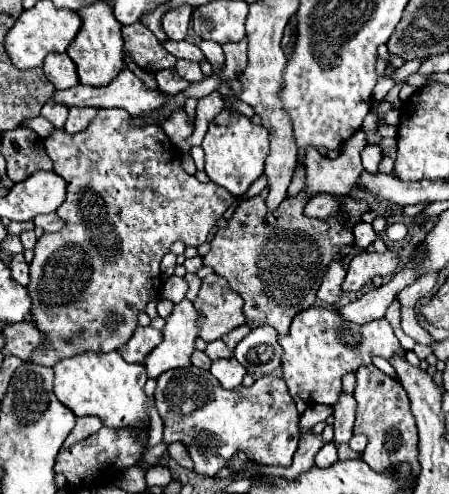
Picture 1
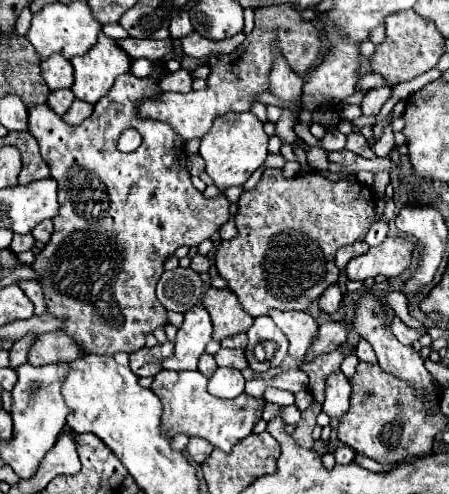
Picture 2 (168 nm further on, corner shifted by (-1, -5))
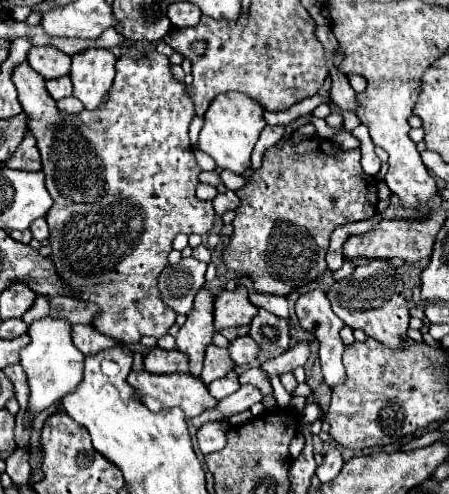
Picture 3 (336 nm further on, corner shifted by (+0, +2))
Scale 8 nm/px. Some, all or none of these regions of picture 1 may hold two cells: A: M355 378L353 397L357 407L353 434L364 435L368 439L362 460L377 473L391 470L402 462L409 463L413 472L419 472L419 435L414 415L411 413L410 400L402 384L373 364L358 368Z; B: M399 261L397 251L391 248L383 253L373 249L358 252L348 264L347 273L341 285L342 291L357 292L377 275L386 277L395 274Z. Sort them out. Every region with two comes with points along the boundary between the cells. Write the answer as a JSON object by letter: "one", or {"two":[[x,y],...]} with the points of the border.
{"A":"one","B":"one"}

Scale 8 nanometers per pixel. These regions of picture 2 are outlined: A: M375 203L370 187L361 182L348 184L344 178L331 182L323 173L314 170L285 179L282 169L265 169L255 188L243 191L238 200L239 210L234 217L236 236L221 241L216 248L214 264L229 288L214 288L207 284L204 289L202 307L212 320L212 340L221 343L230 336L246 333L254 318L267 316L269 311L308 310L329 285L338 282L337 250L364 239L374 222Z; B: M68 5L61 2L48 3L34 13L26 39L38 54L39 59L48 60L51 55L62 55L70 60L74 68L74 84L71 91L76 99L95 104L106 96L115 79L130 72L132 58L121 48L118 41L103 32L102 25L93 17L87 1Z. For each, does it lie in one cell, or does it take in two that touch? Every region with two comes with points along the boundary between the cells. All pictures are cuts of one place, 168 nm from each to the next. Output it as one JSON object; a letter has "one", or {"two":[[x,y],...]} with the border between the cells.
{"A":{"two":[[229,287],[235,294],[239,305],[253,319]]},"B":{"two":[[101,29],[97,34],[95,43],[89,49],[69,59]]}}

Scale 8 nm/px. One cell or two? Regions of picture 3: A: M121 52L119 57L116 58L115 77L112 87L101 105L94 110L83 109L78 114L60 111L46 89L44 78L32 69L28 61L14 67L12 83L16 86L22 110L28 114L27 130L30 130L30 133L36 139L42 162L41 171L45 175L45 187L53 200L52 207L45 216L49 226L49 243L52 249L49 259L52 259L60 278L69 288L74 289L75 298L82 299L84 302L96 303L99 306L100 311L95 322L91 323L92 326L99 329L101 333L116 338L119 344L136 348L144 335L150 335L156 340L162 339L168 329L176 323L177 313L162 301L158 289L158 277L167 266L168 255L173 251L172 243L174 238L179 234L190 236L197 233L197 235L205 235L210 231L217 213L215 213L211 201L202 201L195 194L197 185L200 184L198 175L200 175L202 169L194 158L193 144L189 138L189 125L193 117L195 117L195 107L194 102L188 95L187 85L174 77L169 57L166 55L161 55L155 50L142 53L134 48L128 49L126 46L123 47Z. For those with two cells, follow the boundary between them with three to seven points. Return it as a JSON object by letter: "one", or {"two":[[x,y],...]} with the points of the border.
{"A":"one"}

